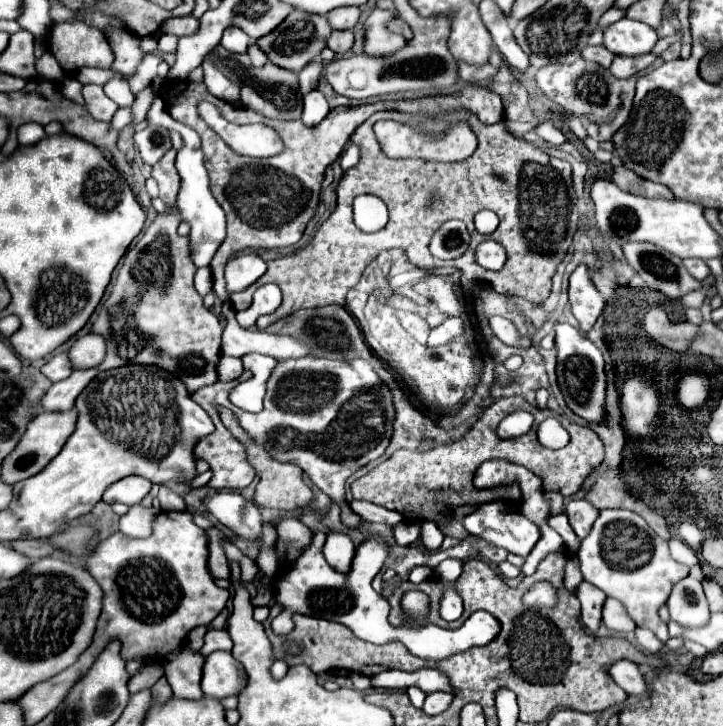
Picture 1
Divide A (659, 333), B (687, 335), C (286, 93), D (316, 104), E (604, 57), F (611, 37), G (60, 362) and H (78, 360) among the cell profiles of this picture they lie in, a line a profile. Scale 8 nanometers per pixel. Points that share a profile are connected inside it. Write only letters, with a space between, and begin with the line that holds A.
A B
C
D
E
F
G
H

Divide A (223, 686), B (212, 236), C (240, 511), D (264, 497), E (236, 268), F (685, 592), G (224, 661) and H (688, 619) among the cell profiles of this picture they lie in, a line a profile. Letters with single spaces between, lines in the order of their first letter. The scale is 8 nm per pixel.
A G
B
C
D
E
F H

